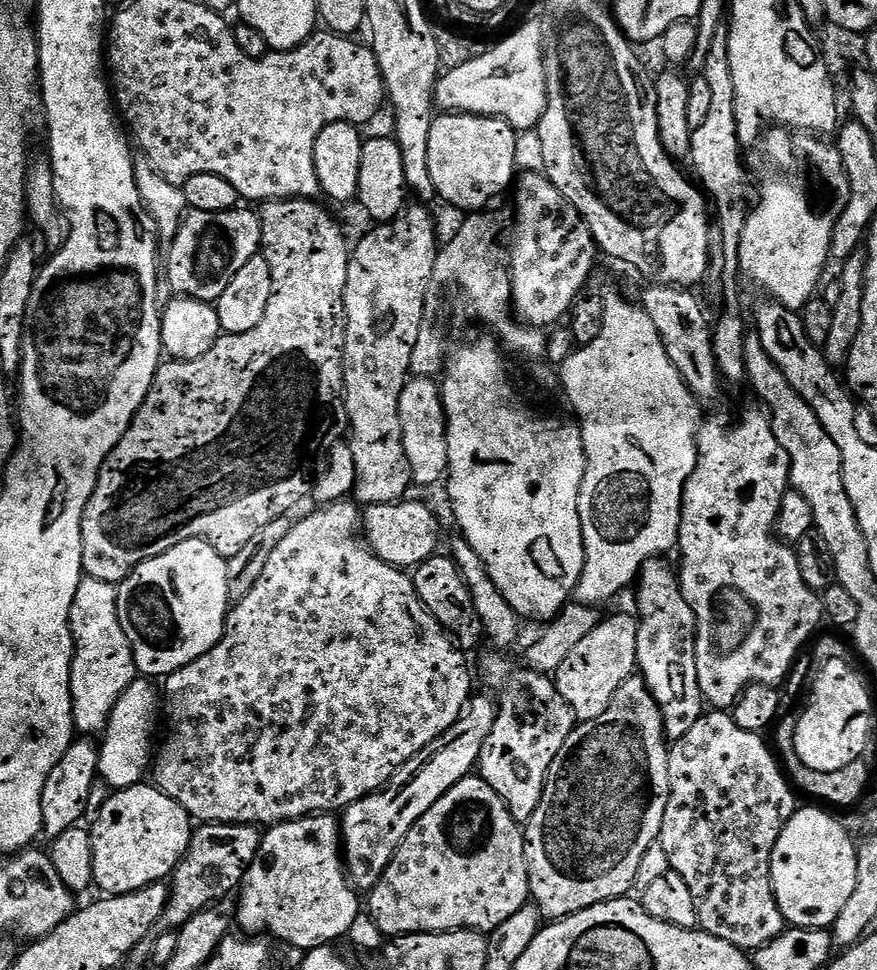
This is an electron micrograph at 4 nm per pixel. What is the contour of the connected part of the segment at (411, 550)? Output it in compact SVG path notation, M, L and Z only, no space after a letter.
M412 498L394 504L367 505L362 512L362 532L368 547L378 558L405 570L415 569L416 565L433 555L440 540L440 524L435 514Z

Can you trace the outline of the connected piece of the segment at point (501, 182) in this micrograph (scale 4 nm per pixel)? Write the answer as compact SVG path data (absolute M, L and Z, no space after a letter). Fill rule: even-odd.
M437 115L430 126L430 179L434 182L437 197L456 208L484 208L499 192L506 191L508 187L511 189L512 179L518 173L517 135L516 129L499 116Z

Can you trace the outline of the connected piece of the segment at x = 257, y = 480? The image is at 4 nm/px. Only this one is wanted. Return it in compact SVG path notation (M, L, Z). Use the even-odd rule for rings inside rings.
M305 198L303 200L269 200L261 203L258 208L260 218L260 246L262 254L266 258L266 262L270 266L270 278L272 279L272 293L270 294L270 302L266 302L266 314L262 314L262 322L258 322L258 326L254 326L254 330L246 330L246 334L221 334L214 342L214 346L210 346L210 350L206 350L206 354L202 354L202 358L194 358L193 360L174 360L169 359L167 362L161 363L160 369L156 371L154 382L150 386L150 390L146 394L146 398L142 402L142 406L138 410L138 414L130 422L130 426L126 430L126 434L118 442L118 446L114 446L112 453L106 458L106 462L100 467L100 477L96 483L94 494L89 498L88 504L84 508L84 517L82 518L82 566L84 567L84 576L87 578L98 578L98 582L110 582L119 586L123 580L130 575L135 568L144 560L154 558L158 554L162 554L166 550L170 550L174 546L178 546L187 540L204 540L217 552L218 555L225 558L238 554L238 550L242 550L246 542L254 537L258 531L266 526L270 526L270 522L274 522L279 516L288 516L291 508L295 504L300 504L305 499L311 497L312 489L316 483L317 476L320 475L325 464L328 463L328 455L334 445L341 443L345 439L346 433L349 431L349 422L347 416L347 406L344 404L344 291L346 290L346 270L348 269L348 257L350 255L350 244L344 241L344 232L340 229L340 224L323 208L322 205L316 204L315 199Z

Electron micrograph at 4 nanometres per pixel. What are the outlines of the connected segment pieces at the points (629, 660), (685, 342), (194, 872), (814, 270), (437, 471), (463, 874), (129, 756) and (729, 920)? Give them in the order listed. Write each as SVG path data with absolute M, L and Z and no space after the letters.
M607 616L570 650L566 662L554 674L556 688L572 707L577 721L593 720L606 710L612 697L637 671L636 647L638 646L638 620L632 616Z
M671 284L648 286L644 292L644 300L642 299L642 307L650 322L654 322L660 332L662 346L666 346L670 362L674 362L678 374L701 405L708 406L720 396L722 377L716 365L712 345L713 325L710 323L710 316L708 320L707 314L704 313L696 294L695 291L677 288Z
M201 823L193 831L190 846L170 877L168 901L155 924L155 931L175 932L190 922L194 914L231 897L244 880L250 862L254 862L258 854L261 835L261 829L255 824Z
M783 126L773 127L763 137L764 156L772 169L764 176L764 201L760 208L751 209L740 243L743 275L747 279L749 276L758 287L765 288L771 299L793 310L803 310L806 302L817 295L825 279L824 267L830 264L836 223L842 218L842 210L846 210L846 202L850 202L850 182L840 152L824 140L827 139Z
M409 379L398 402L402 442L413 471L413 485L436 484L448 476L448 418L444 415L442 388L435 379Z
M469 774L449 792L442 794L442 798L438 798L438 802L434 802L418 822L414 822L410 834L406 834L398 846L390 866L386 866L382 878L367 896L366 912L388 938L419 932L493 932L530 900L521 825L512 817L503 798L485 780L481 780L479 775Z
M137 678L130 687L126 690L126 694L122 694L122 698L118 698L118 706L114 706L114 710L112 711L112 717L110 718L110 722L108 723L108 727L104 729L102 733L102 739L104 739L104 744L101 743L99 745L100 749L100 771L98 773L99 779L103 781L105 785L109 789L112 790L119 790L122 788L133 788L135 784L141 783L145 779L144 771L149 771L150 765L153 763L154 760L154 744L152 748L152 735L156 732L156 716L158 720L158 713L161 711L162 708L162 696L161 693L158 691L157 685L156 688L151 679L148 678Z
M705 711L704 715L698 718L698 722L694 722L694 726L690 726L690 730L686 730L684 737L675 741L668 749L670 802L666 802L666 814L662 818L662 830L658 841L662 850L666 850L669 869L679 874L682 882L686 882L686 886L690 886L690 895L694 897L694 910L698 910L699 931L709 932L714 938L722 938L722 942L730 942L734 946L745 950L755 950L766 946L786 930L786 921L782 910L776 905L776 895L772 889L771 875L767 872L765 860L771 857L786 822L798 810L798 803L796 804L797 793L794 791L785 769L778 763L773 749L769 745L769 749L764 745L764 739L765 737L761 733L742 730L742 726L738 726L738 722L734 722L727 711Z

